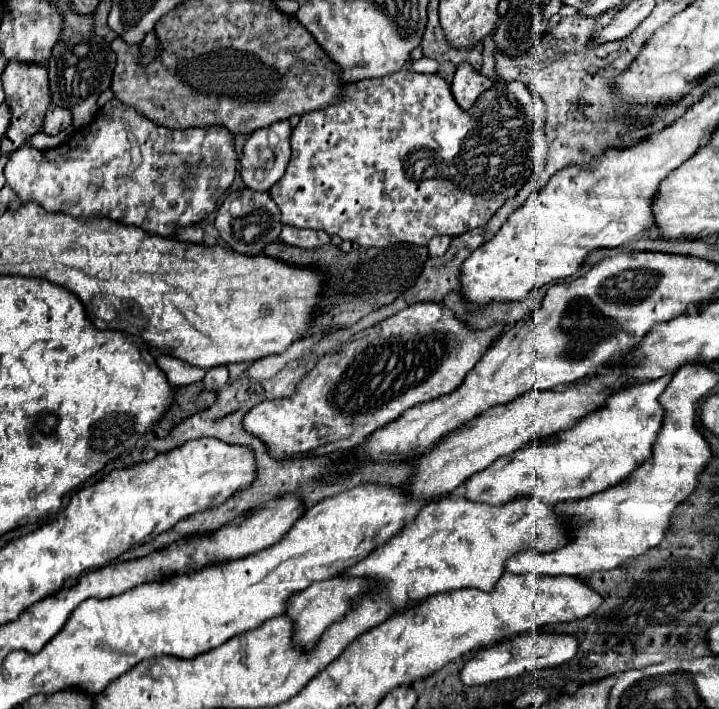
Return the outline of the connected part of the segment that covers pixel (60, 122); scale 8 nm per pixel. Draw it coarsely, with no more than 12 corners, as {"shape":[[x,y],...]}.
{"shape":[[50,108],[42,132],[60,134],[72,124],[66,108]]}

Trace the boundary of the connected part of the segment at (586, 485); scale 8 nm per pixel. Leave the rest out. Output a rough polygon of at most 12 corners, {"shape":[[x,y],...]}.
{"shape":[[672,374],[466,480],[464,498],[554,506],[652,456]]}

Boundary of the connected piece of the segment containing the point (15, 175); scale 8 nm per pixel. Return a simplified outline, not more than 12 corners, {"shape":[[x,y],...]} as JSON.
{"shape":[[116,98],[4,168],[22,202],[172,236],[232,184],[224,126]]}

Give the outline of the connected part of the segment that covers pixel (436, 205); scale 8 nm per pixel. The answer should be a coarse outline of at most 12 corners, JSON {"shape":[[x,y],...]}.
{"shape":[[412,68],[302,116],[282,224],[360,246],[484,226],[544,104]]}

